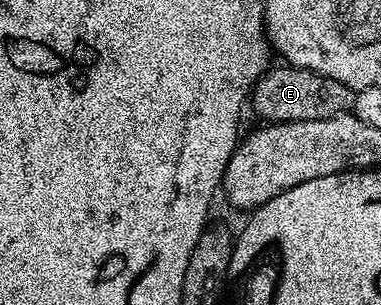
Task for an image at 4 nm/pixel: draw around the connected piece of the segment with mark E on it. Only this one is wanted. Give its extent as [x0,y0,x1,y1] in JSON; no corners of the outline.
[248,66,355,124]

